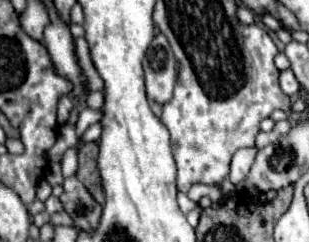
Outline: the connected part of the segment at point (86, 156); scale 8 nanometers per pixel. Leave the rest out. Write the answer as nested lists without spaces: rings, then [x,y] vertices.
[[[87,143],[79,149],[79,167],[77,167],[77,177],[79,181],[87,187],[87,191],[99,201],[101,205],[105,203],[105,193],[103,193],[103,181],[97,169],[97,143]]]

